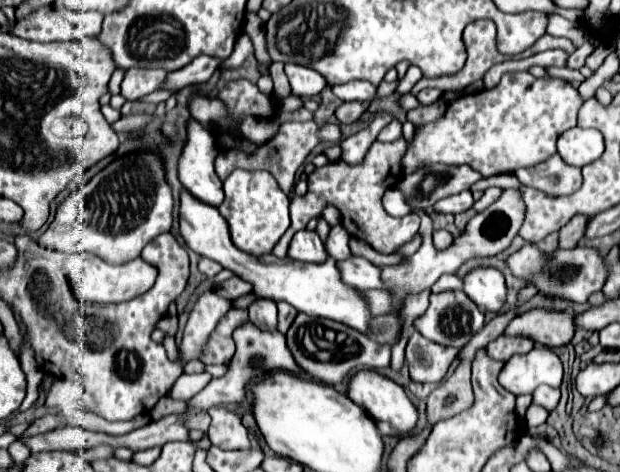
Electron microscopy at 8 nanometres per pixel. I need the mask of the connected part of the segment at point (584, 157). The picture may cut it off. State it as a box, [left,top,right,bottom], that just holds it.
[557,128,603,166]

